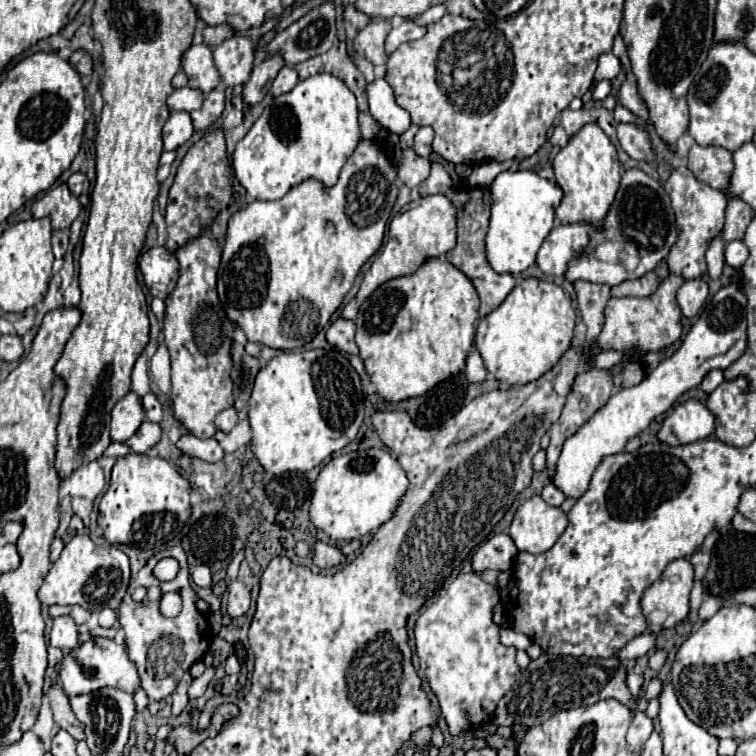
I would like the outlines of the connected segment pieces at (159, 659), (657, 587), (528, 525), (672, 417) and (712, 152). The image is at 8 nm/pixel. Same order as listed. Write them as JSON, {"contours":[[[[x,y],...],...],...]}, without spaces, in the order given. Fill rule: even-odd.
{"contours":[[[[171,547],[167,551],[161,551],[157,555],[153,555],[147,565],[137,573],[135,581],[129,585],[127,589],[127,595],[117,611],[117,617],[119,617],[119,623],[125,631],[125,647],[127,647],[127,653],[131,657],[131,661],[137,665],[139,669],[139,677],[141,677],[141,687],[145,689],[147,697],[149,699],[155,699],[155,701],[161,701],[161,699],[167,699],[179,679],[183,677],[183,673],[199,659],[205,657],[205,653],[209,651],[209,645],[211,645],[211,629],[209,629],[209,623],[205,621],[205,617],[197,611],[195,607],[195,601],[197,601],[197,593],[191,589],[191,583],[189,583],[189,569],[187,569],[187,559],[185,559],[185,551],[181,547]],[[163,557],[175,557],[179,561],[179,573],[173,581],[157,581],[151,573],[151,569],[155,567],[155,563]],[[139,585],[145,585],[145,587],[151,587],[151,585],[157,585],[161,589],[161,593],[167,593],[167,591],[177,591],[183,599],[183,609],[181,613],[175,617],[175,619],[167,619],[161,615],[159,611],[159,601],[133,601],[131,599],[131,593],[135,591],[135,587]]],[[[675,559],[673,563],[667,565],[667,569],[661,575],[661,581],[655,581],[643,591],[641,597],[641,609],[647,619],[647,629],[651,633],[659,633],[663,629],[673,629],[677,623],[687,619],[689,613],[689,593],[693,587],[693,567],[687,559]],[[661,611],[661,613],[655,613]]],[[[539,495],[521,503],[509,527],[509,535],[519,551],[545,553],[567,527],[567,515],[559,507],[547,505]]],[[[699,399],[673,407],[663,419],[657,437],[667,445],[683,445],[709,437],[715,431],[715,415]]],[[[693,145],[689,151],[689,169],[699,181],[725,191],[729,175],[733,171],[731,153],[723,147]]]]}

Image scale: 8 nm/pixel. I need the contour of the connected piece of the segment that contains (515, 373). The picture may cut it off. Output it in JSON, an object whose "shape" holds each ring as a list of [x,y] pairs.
{"shape":[[[527,277],[507,295],[507,299],[497,309],[493,309],[487,317],[479,321],[475,333],[475,349],[481,353],[485,367],[495,367],[493,377],[497,381],[505,381],[507,385],[527,385],[539,379],[543,373],[547,373],[561,359],[561,355],[571,345],[573,329],[575,329],[575,309],[565,291],[553,281]]]}

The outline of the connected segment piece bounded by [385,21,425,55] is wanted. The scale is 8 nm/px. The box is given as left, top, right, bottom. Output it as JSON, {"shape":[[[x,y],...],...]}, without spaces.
{"shape":[[[401,21],[397,27],[391,29],[391,33],[385,39],[385,53],[391,55],[401,43],[405,41],[413,41],[425,35],[425,27],[413,23],[413,21]]]}

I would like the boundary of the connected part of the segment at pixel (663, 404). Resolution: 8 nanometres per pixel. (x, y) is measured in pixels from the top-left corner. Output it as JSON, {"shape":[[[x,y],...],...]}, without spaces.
{"shape":[[[735,283],[721,287],[705,305],[697,323],[689,329],[681,347],[671,357],[665,357],[659,367],[653,369],[639,385],[621,389],[617,395],[613,395],[603,409],[599,409],[573,437],[565,441],[553,479],[565,497],[581,497],[587,491],[591,475],[603,457],[623,451],[629,437],[635,437],[647,429],[655,415],[661,417],[665,411],[669,411],[683,393],[699,387],[711,369],[727,369],[743,355],[747,347],[745,307],[747,299]]]}

